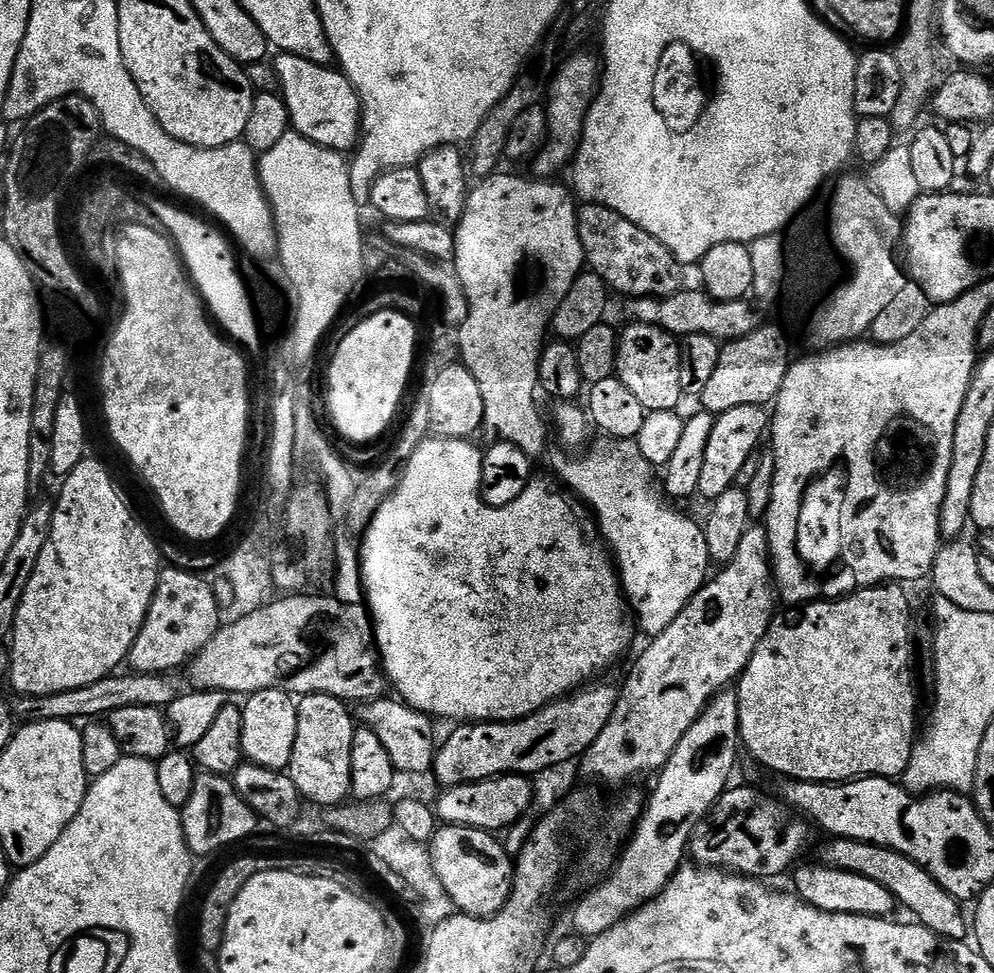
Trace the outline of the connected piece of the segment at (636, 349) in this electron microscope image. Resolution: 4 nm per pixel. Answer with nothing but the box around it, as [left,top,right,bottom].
[615,322,685,413]

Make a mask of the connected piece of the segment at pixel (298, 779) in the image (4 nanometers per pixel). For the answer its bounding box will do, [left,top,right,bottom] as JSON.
[286,694,357,810]

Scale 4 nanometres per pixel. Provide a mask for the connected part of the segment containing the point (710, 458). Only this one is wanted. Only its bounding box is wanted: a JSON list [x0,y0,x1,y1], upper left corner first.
[698,405,770,502]

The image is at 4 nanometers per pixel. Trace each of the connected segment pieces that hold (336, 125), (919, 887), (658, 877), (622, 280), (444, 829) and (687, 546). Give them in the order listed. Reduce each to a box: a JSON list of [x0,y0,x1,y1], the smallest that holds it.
[[274,54,362,154],[817,837,970,941],[572,688,740,940],[576,202,685,298],[430,824,514,916],[546,440,710,638]]

